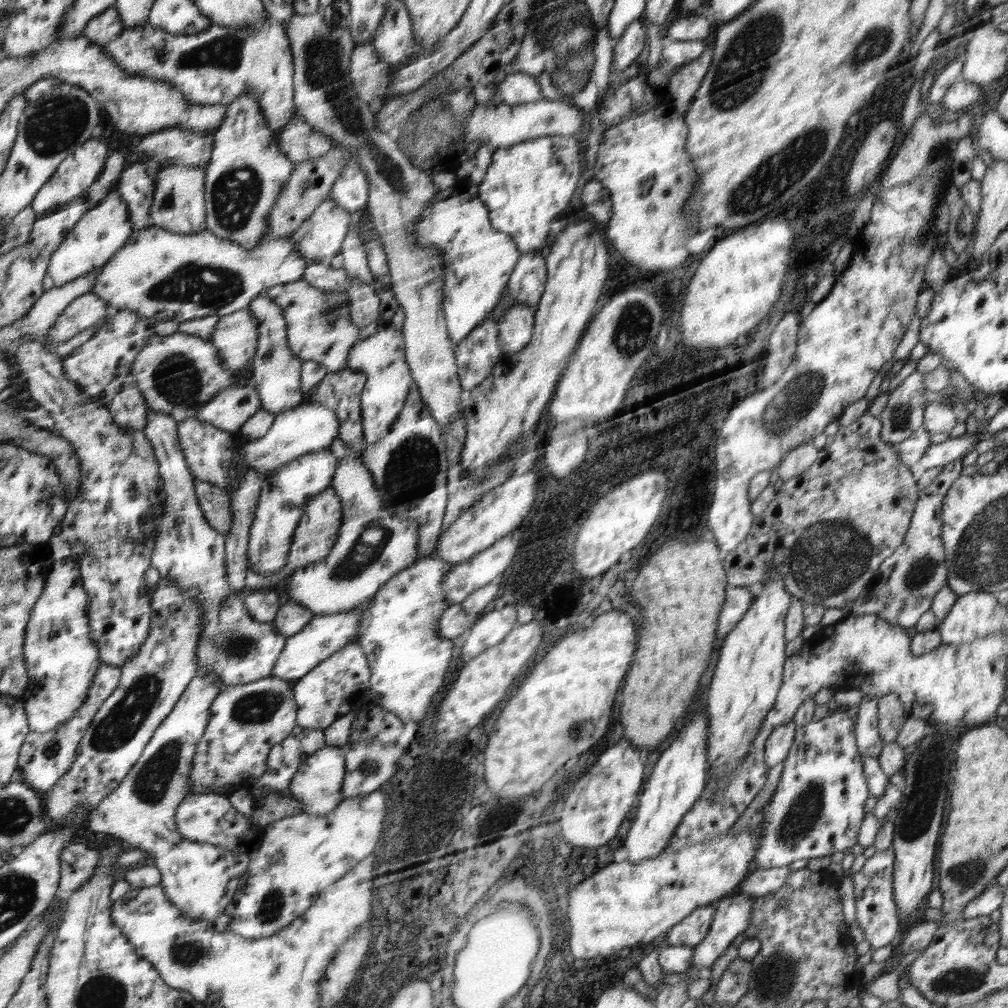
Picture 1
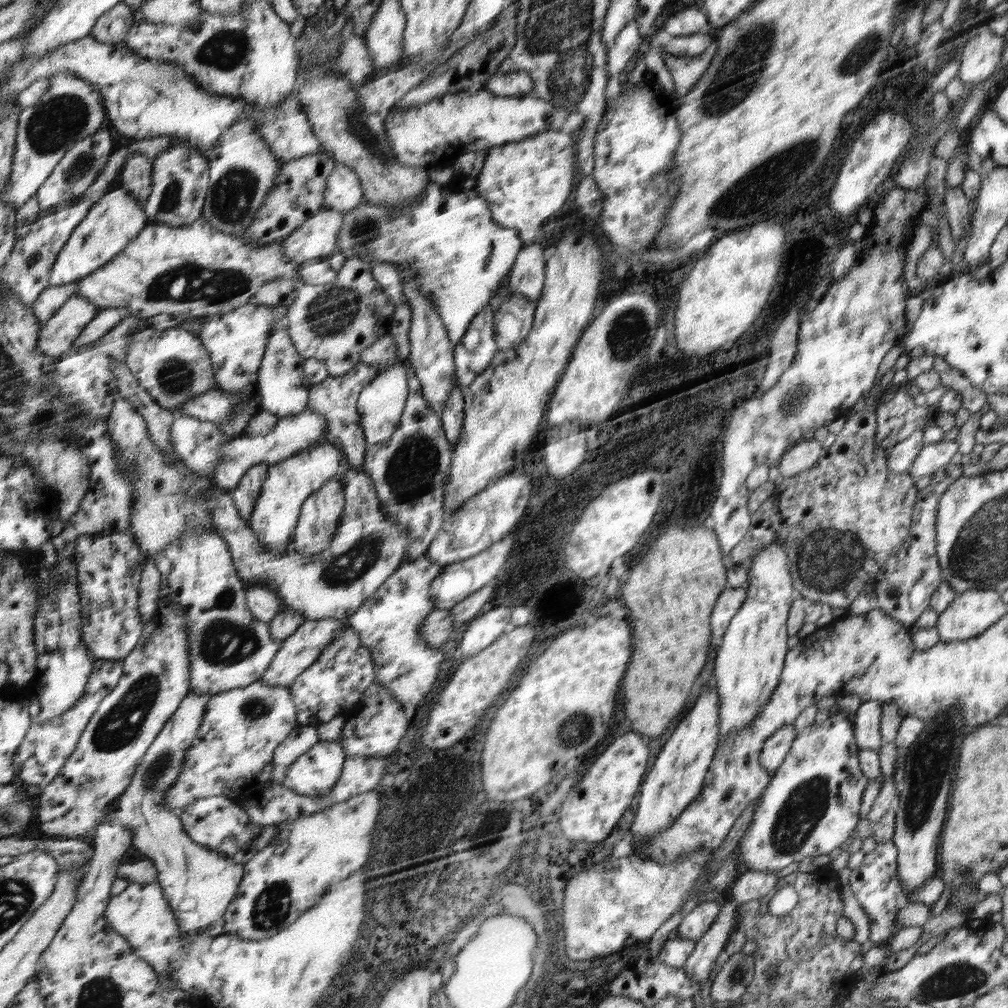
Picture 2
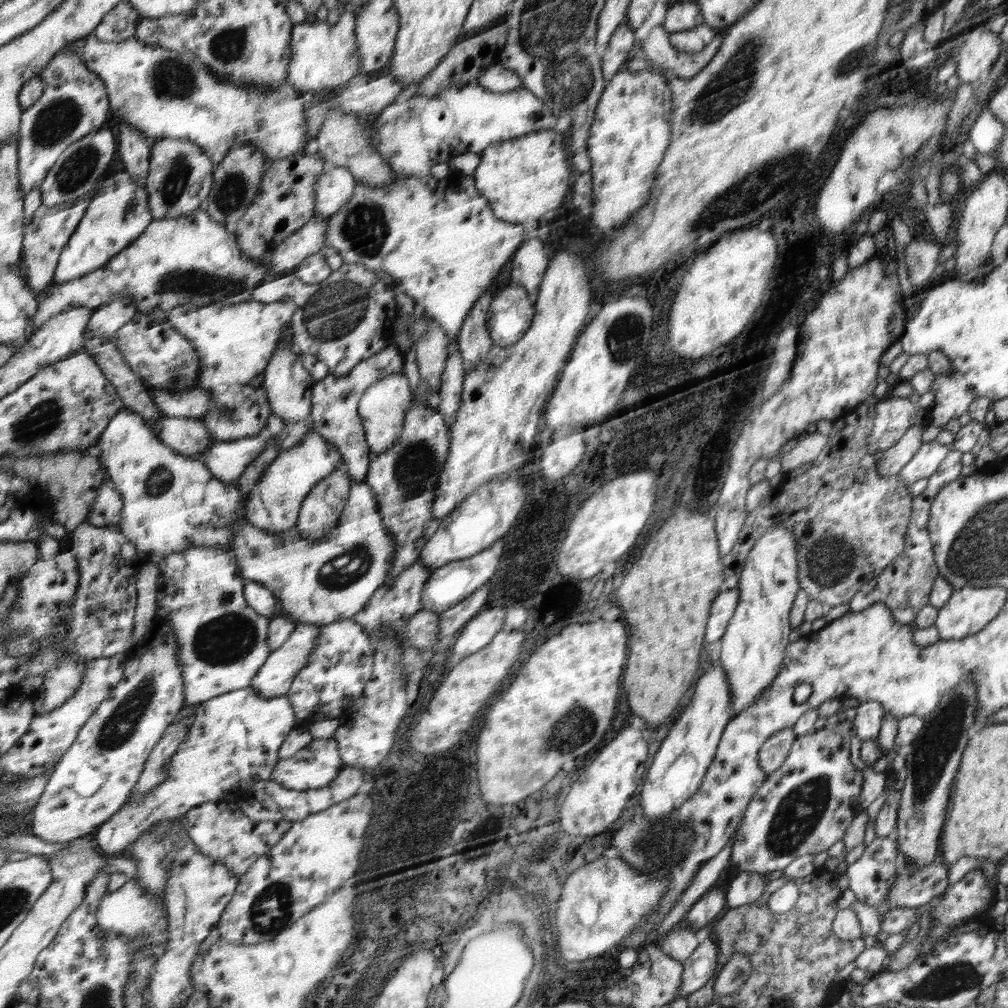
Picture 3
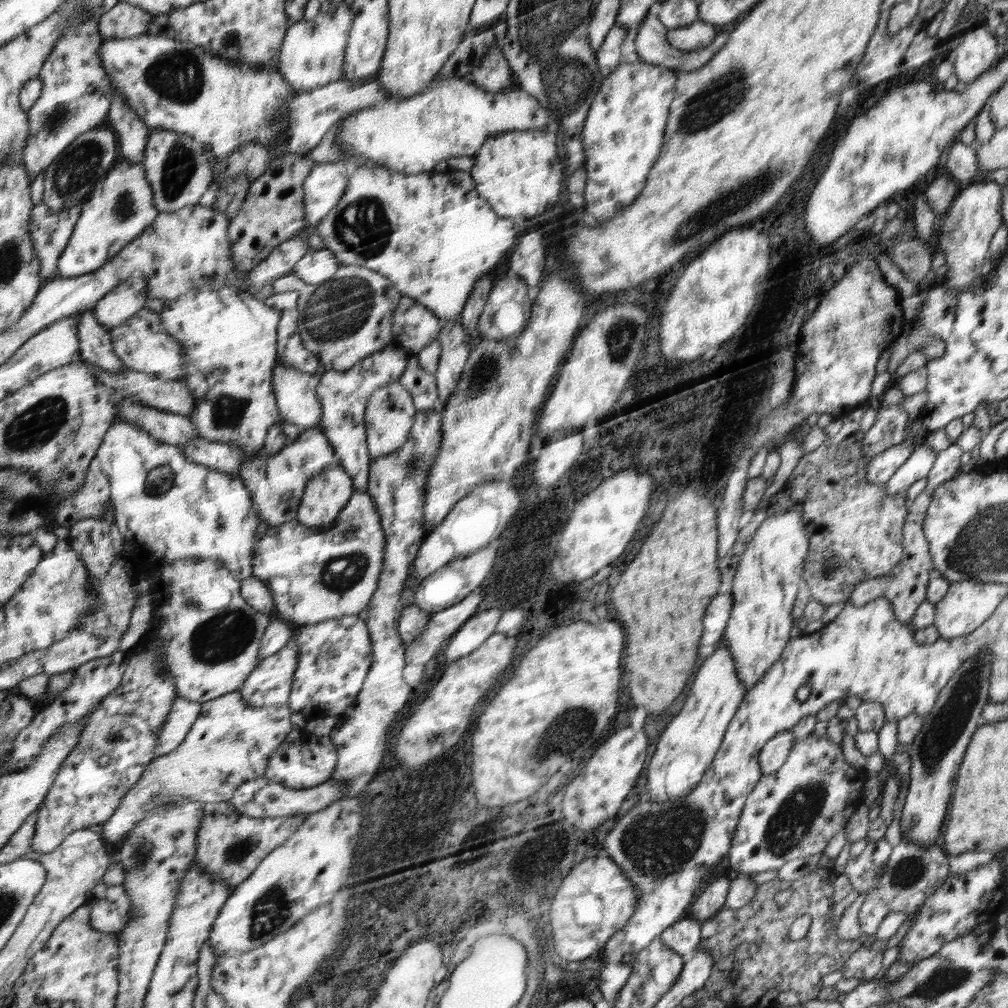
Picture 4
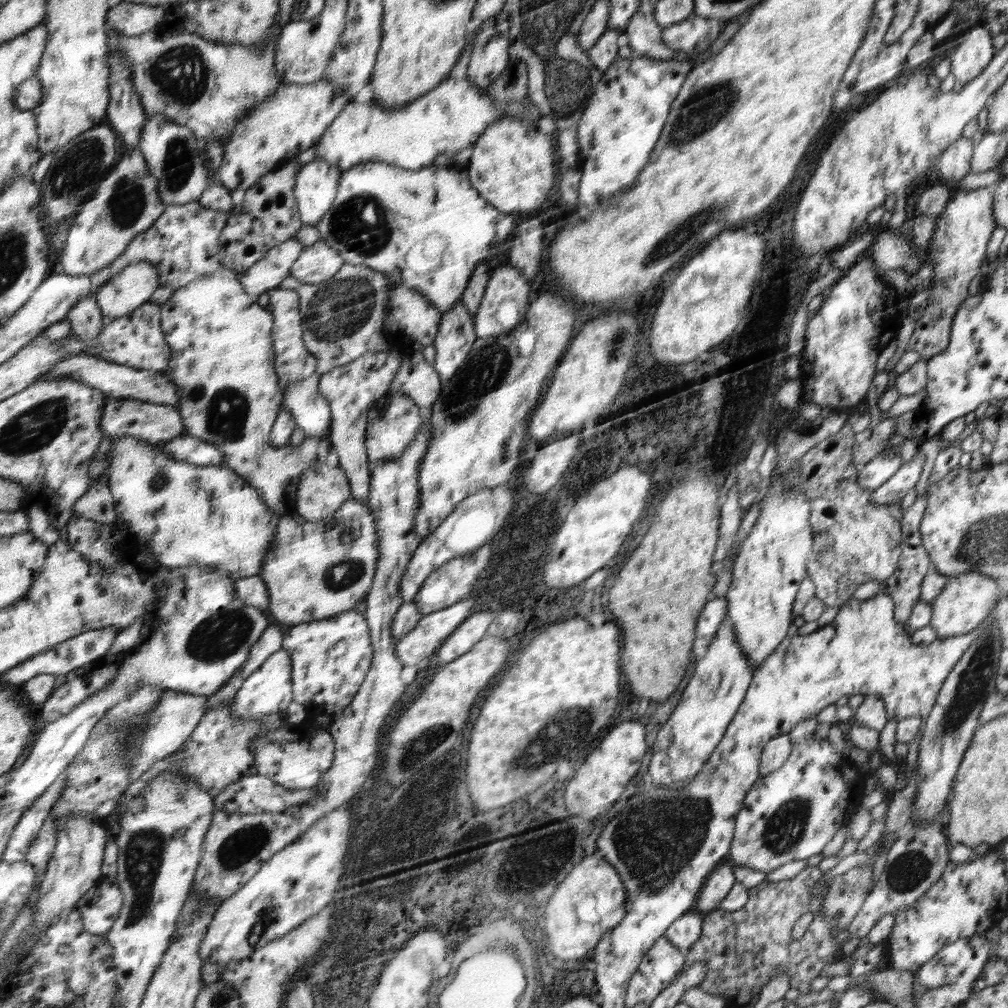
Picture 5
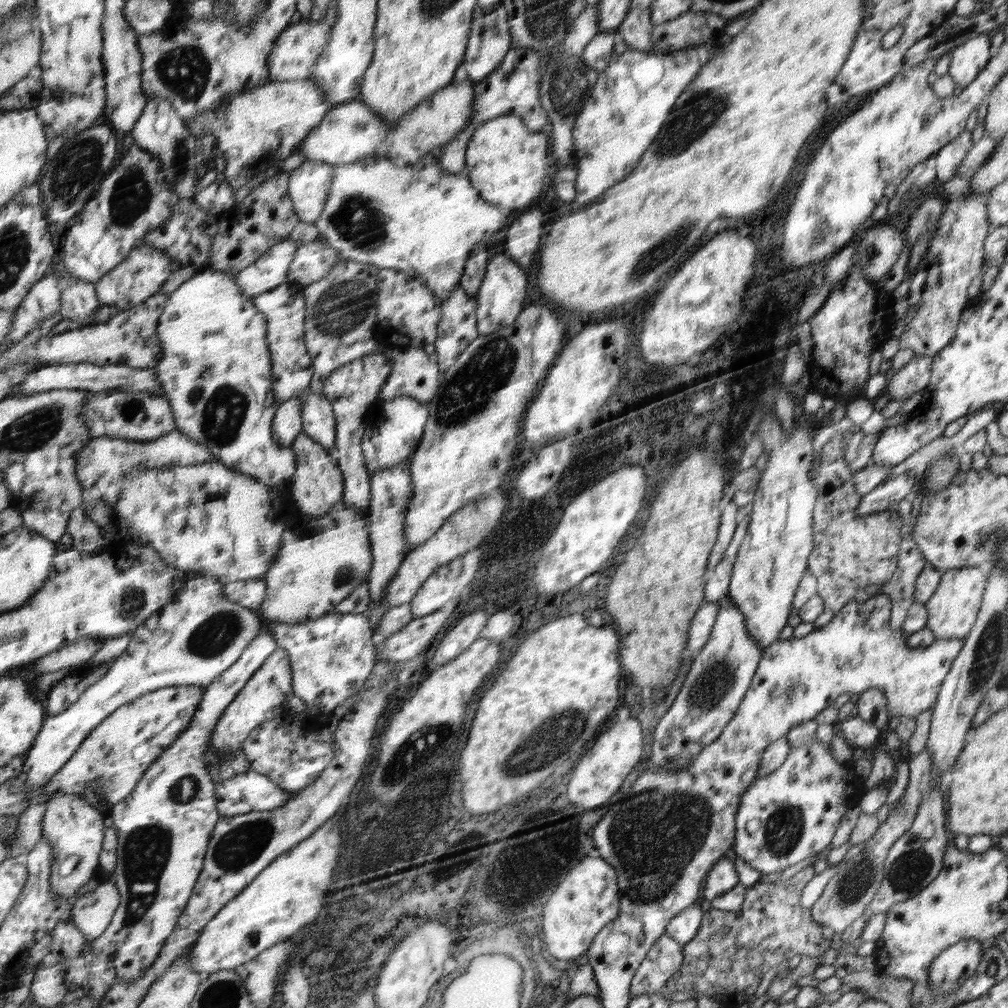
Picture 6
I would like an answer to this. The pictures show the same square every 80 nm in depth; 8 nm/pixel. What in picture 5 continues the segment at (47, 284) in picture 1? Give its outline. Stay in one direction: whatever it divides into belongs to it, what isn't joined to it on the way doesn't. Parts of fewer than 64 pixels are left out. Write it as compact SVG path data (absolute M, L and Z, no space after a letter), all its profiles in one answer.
M136 148L130 157L120 160L120 164L109 172L108 178L99 184L95 196L72 217L56 269L70 276L92 276L106 270L126 250L128 244L140 232L148 230L165 210L166 204L163 203L158 180L150 174L143 152Z

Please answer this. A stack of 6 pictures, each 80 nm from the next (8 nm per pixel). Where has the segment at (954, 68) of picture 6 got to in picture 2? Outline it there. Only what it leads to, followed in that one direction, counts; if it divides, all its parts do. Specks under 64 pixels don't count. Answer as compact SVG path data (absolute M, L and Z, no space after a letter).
M988 24L977 26L971 33L974 37L960 55L958 75L963 83L973 85L988 80L997 71L1007 40L993 33Z

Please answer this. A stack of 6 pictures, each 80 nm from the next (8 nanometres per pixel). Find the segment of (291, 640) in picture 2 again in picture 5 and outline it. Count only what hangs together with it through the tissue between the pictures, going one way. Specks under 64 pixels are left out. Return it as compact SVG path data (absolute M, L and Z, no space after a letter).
M283 648L264 662L258 671L239 688L238 694L231 700L231 715L235 719L259 719L287 710L292 698L292 661L290 654Z

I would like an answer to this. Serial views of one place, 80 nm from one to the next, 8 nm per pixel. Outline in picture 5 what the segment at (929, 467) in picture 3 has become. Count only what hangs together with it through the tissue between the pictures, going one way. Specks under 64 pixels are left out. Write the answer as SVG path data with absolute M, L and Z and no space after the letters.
M920 451L909 462L900 466L900 469L886 483L875 488L870 500L880 506L900 502L911 488L915 488L922 476L925 462L925 455Z

